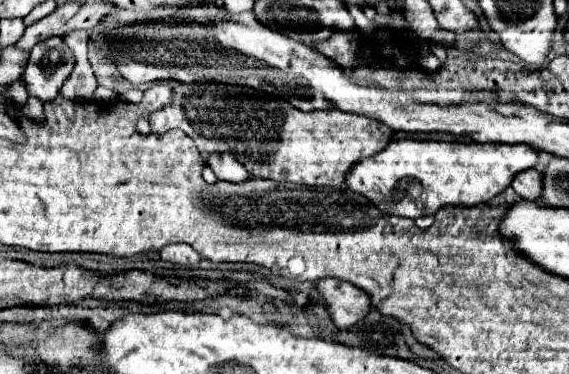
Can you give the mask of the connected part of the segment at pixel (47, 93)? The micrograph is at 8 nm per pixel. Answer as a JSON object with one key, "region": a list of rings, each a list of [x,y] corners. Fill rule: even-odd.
{"region":[[[58,36],[46,40],[46,44],[50,44],[48,46],[50,48],[49,51],[41,49],[41,42],[36,44],[36,50],[34,50],[32,58],[26,64],[24,82],[26,82],[26,88],[28,88],[28,94],[30,96],[36,96],[42,102],[46,102],[46,100],[54,100],[56,94],[60,92],[64,80],[72,72],[75,57],[68,47],[66,49],[56,50],[54,44],[60,44],[62,42],[62,38],[58,38]],[[51,50],[60,54],[60,60],[58,62],[50,62],[49,54],[54,54],[54,52],[50,52]],[[36,57],[41,58],[36,60]]]}

